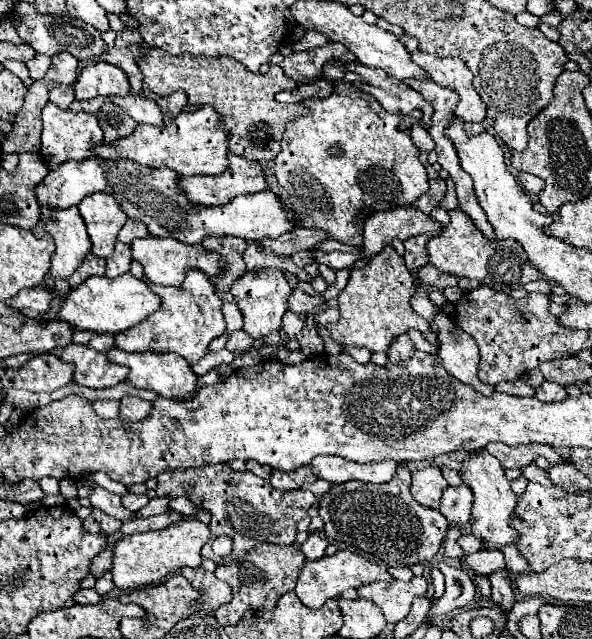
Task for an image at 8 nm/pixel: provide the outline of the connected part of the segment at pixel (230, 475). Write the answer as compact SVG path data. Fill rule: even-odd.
M228 464L206 466L200 470L172 470L168 474L158 476L156 486L158 498L168 496L184 496L194 502L194 506L206 508L212 514L210 522L211 538L202 548L202 556L213 560L216 564L223 564L225 560L214 557L212 543L220 534L232 538L232 554L230 560L242 558L248 550L252 550L260 542L288 546L296 542L296 522L310 510L316 502L310 490L292 490L292 492L278 492L270 486L270 482L258 478L250 470L236 472Z

